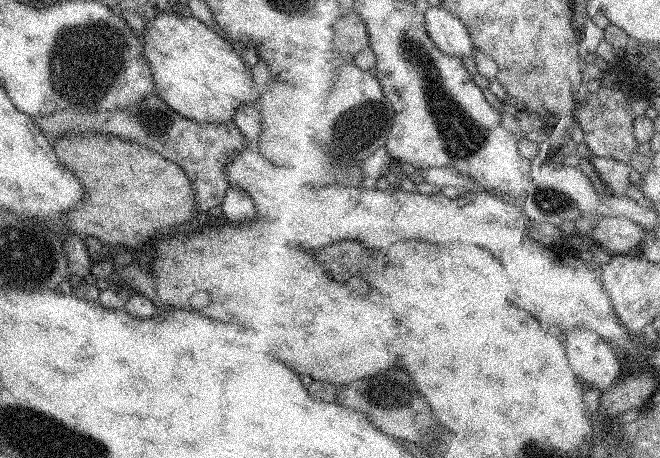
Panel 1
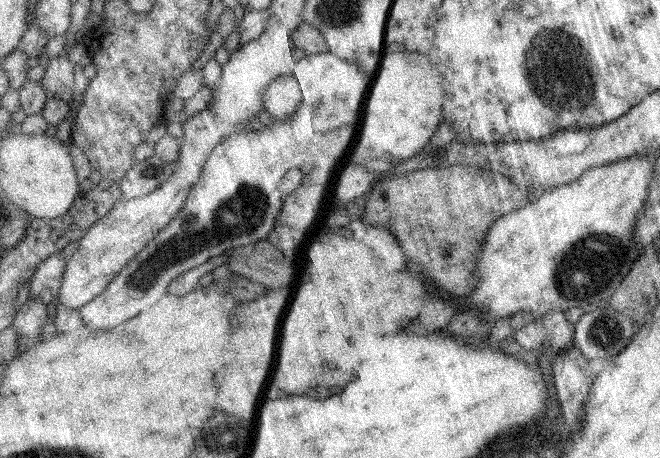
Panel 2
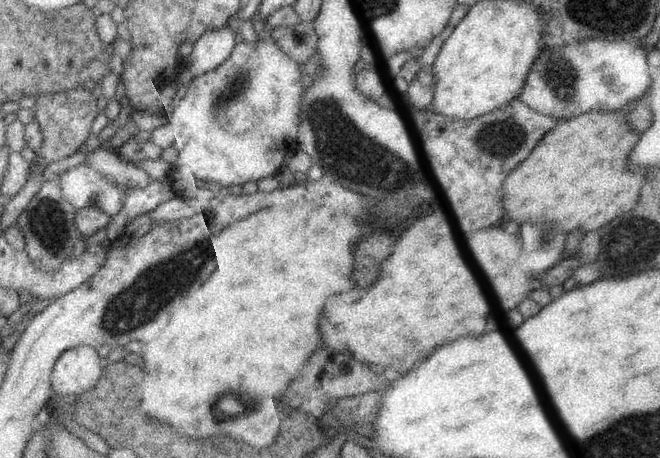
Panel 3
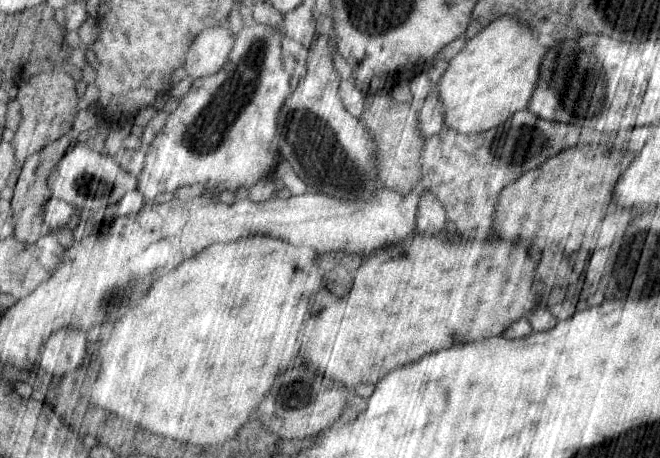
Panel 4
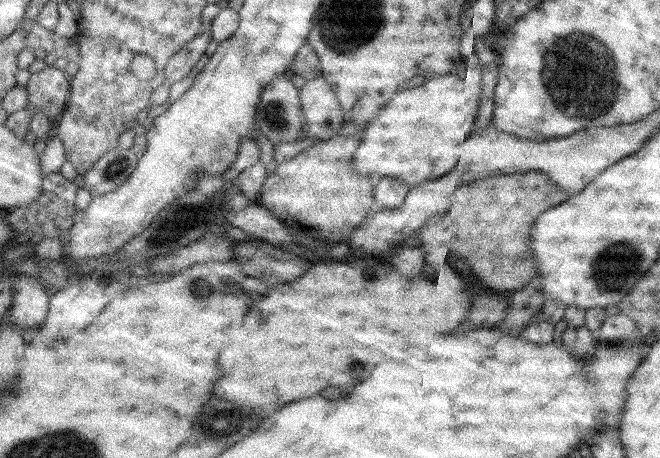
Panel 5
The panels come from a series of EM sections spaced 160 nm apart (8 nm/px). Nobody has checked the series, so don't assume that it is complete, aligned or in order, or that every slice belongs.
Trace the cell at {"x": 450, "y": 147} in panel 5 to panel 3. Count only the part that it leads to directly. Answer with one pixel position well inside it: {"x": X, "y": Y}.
{"x": 481, "y": 67}

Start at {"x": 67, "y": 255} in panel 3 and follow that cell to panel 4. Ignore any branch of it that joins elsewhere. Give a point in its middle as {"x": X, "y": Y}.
{"x": 32, "y": 192}

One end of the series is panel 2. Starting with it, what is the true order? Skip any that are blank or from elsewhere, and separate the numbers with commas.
2, 5, 1, 4, 3

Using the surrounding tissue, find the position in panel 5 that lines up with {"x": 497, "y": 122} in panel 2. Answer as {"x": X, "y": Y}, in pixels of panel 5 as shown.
{"x": 515, "y": 129}

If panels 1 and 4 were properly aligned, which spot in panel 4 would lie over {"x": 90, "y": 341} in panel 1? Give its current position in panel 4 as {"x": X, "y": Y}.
{"x": 576, "y": 363}

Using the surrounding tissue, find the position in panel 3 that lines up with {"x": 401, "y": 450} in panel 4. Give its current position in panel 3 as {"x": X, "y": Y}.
{"x": 401, "y": 435}

